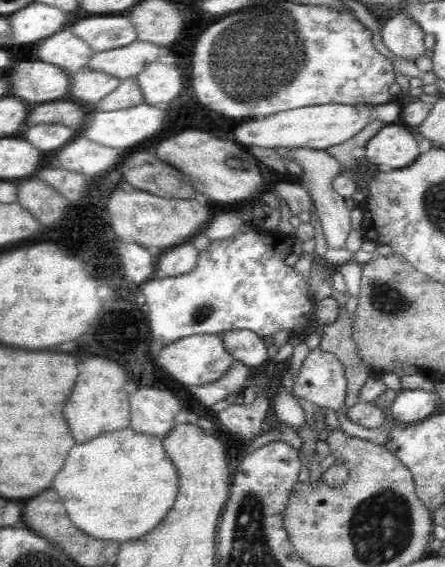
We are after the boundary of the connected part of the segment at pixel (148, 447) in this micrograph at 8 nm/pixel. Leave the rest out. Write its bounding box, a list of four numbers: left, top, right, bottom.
[50,427,177,543]

